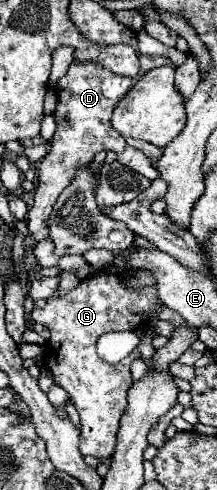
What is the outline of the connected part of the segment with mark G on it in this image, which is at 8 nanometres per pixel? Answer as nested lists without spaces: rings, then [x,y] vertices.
[[[96,272],[94,276],[88,276],[78,282],[68,294],[58,294],[54,292],[44,308],[34,308],[32,320],[38,324],[48,326],[50,330],[50,340],[46,344],[46,364],[48,370],[54,376],[54,384],[64,388],[70,398],[74,400],[74,406],[80,414],[80,452],[82,456],[94,456],[94,458],[110,458],[116,446],[116,432],[118,432],[118,422],[120,416],[126,408],[126,392],[132,384],[132,372],[124,364],[106,364],[104,360],[98,358],[96,354],[96,340],[100,334],[112,331],[135,331],[143,320],[143,326],[147,324],[150,314],[154,312],[156,304],[160,302],[158,296],[154,294],[154,286],[144,288],[142,292],[132,292],[126,288],[124,280],[116,274],[110,272]]]

